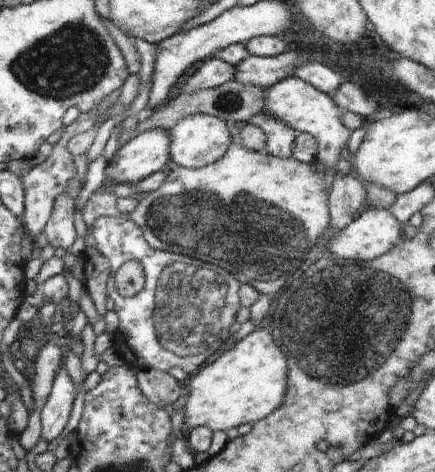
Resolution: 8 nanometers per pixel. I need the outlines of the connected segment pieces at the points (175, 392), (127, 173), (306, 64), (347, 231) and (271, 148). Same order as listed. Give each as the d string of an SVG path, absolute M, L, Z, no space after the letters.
M148 369L137 370L136 378L143 396L158 408L175 404L176 400L186 394L186 386L177 381L170 373Z
M156 127L132 138L122 146L114 157L114 165L105 169L105 176L118 183L137 183L139 180L150 176L156 171L166 171L165 166L170 162L171 138L169 132L162 127Z
M299 61L299 66L294 69L293 74L330 96L345 80L348 80L344 73L338 73L327 64L316 61Z
M365 207L361 212L357 213L352 219L346 223L346 228L342 228L341 233L336 235L325 248L332 251L340 258L350 259L358 262L368 262L390 252L392 247L395 247L404 239L401 230L401 223L394 218L394 215L388 209L377 209L375 207Z
M260 113L249 120L250 124L256 125L266 135L266 148L268 154L290 158L293 156L293 146L296 131L285 124L283 120L271 117L271 114Z

